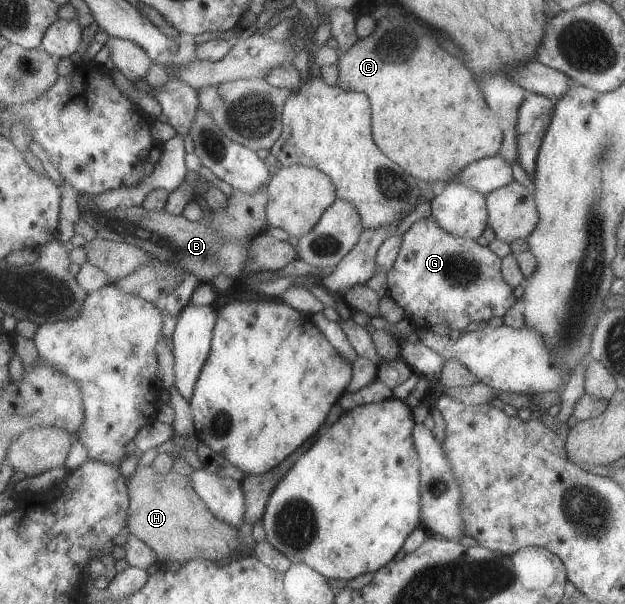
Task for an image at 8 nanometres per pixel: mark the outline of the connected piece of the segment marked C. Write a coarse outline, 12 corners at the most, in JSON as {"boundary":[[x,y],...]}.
{"boundary":[[415,18],[338,51],[375,145],[427,184],[498,154],[475,77]]}

